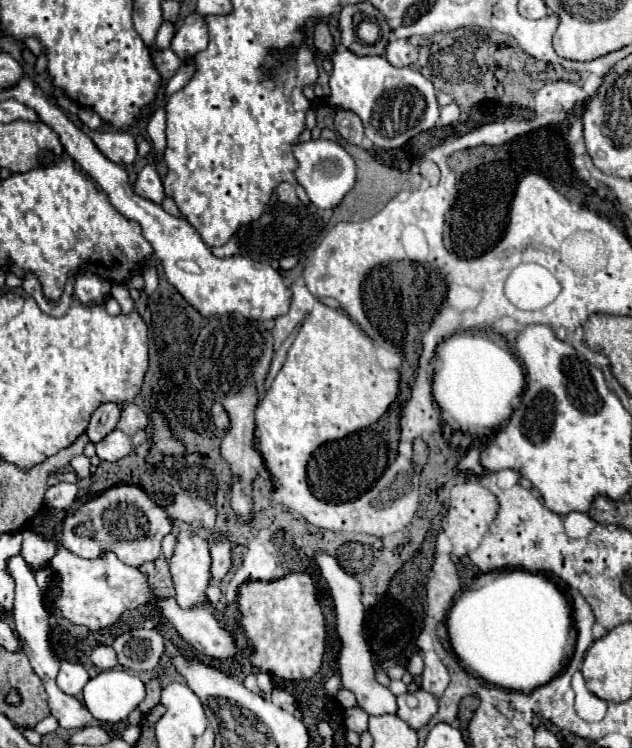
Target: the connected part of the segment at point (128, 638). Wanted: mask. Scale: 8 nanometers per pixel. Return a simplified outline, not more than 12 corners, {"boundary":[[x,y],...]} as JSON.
{"boundary":[[130,630],[112,648],[128,670],[154,670],[164,654],[158,630]]}

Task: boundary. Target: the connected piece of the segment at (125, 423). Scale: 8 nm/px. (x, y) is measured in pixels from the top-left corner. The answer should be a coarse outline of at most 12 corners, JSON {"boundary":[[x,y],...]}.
{"boundary":[[124,404],[118,428],[132,436],[148,426],[148,414]]}

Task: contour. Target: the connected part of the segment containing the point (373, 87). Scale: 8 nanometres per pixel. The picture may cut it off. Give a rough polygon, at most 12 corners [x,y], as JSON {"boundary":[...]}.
{"boundary":[[332,56],[334,108],[378,148],[434,128],[436,90],[384,56]]}

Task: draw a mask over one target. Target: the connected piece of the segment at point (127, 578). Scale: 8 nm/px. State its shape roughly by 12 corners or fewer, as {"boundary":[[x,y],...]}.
{"boundary":[[58,550],[48,612],[88,632],[150,604],[148,576],[114,552]]}

